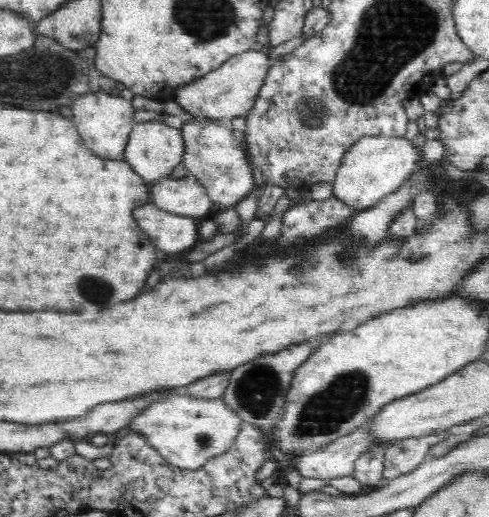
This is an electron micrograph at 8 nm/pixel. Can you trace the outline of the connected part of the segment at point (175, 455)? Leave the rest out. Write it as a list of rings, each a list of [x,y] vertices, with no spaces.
[[[171,393],[139,409],[129,417],[126,429],[134,431],[172,466],[194,471],[211,457],[226,453],[242,427],[241,421],[224,406],[222,397],[214,400],[194,400],[183,393]]]

